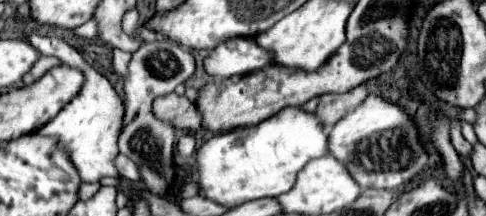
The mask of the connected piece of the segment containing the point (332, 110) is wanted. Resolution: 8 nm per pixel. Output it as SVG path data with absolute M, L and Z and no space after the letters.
M360 85L348 93L328 93L320 97L320 105L316 109L316 115L320 115L320 121L326 127L336 125L346 113L356 109L366 97L370 95L368 85Z

